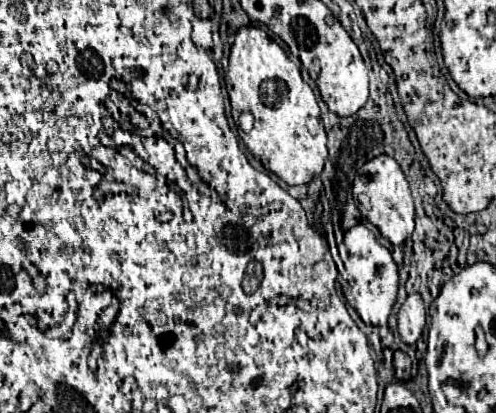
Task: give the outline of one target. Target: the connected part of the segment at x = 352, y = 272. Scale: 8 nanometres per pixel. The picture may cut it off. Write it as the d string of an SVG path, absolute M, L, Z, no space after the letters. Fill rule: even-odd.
M362 224L344 233L344 239L338 245L338 251L345 267L343 277L341 277L341 287L343 287L343 295L347 303L359 313L365 325L371 325L371 327L387 325L389 313L397 299L397 281L399 281L397 265L391 253Z

